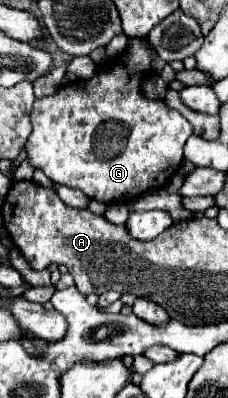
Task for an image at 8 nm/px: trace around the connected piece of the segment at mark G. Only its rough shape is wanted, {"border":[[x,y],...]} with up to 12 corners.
{"border":[[151,46],[35,100],[29,162],[97,202],[179,170]]}

